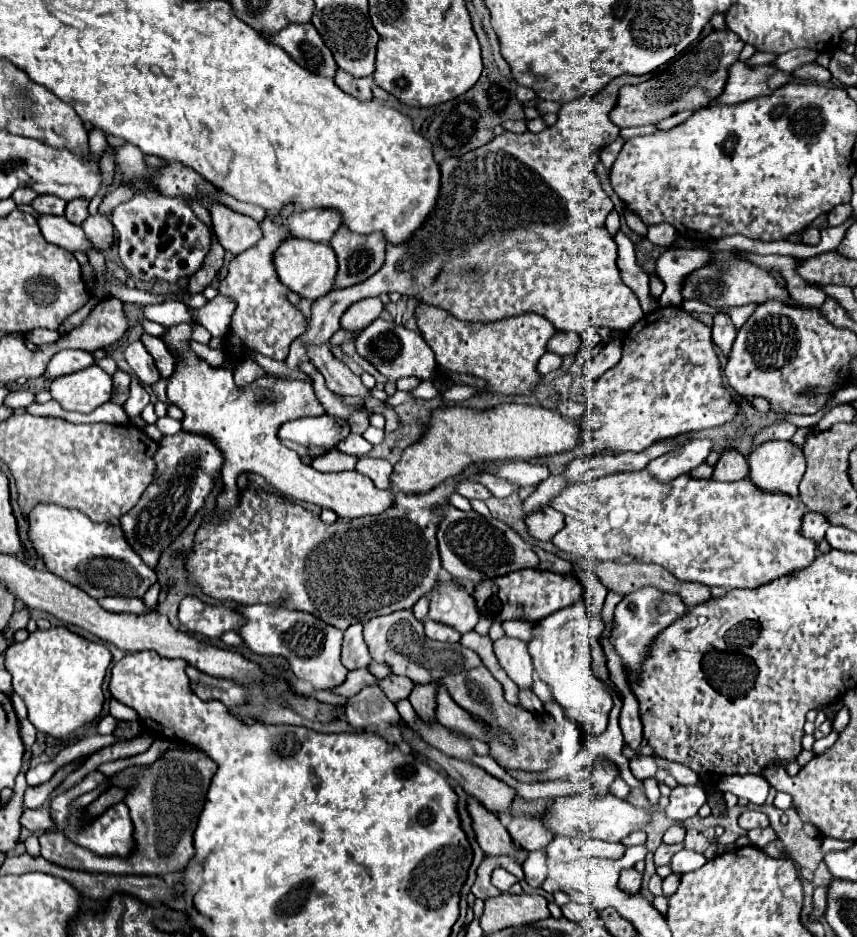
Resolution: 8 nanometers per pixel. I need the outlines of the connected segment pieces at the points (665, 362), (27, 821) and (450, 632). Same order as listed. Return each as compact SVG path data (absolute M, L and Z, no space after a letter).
M659 306L657 310L645 314L647 318L639 320L633 328L627 330L623 340L623 358L617 366L607 370L597 382L589 404L593 406L587 416L579 420L583 426L583 442L571 452L533 460L543 464L567 464L577 456L593 456L601 450L627 452L627 450L643 450L657 440L673 438L685 432L697 432L713 426L721 426L731 422L739 412L739 402L733 394L723 386L723 374L719 364L719 354L715 352L715 344L711 338L711 328L693 318L689 312L677 306Z
M49 800L37 810L25 810L21 816L21 826L29 832L45 832L51 830L53 822L49 818Z
M425 620L425 634L433 640L441 640L441 642L459 642L461 634L455 632L455 628L447 628L445 624L433 622L433 620Z

